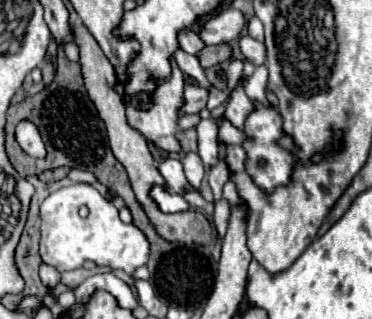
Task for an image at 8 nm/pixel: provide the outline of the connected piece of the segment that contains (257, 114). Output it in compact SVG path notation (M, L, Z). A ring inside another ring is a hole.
M253 101L253 111L247 115L245 119L245 125L243 125L243 133L245 133L245 141L241 143L241 147L245 149L247 153L247 159L245 159L245 171L251 175L253 183L265 191L267 195L271 195L277 187L285 187L291 183L293 179L293 171L295 171L295 165L299 163L299 159L285 147L281 147L277 141L285 135L283 131L283 117L279 113L277 107L273 105L263 105L259 101ZM259 159L265 159L267 165L265 167L259 167Z

